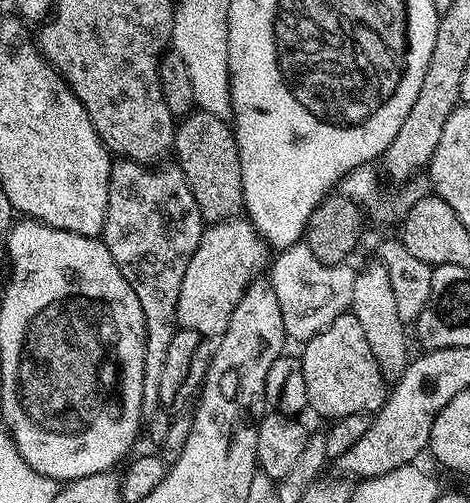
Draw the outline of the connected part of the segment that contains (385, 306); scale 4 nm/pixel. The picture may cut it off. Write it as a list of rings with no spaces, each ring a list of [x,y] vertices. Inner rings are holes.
[[[371,262],[371,267],[359,270],[356,274],[356,289],[352,289],[352,305],[350,311],[360,321],[360,329],[364,329],[364,337],[368,337],[368,349],[372,349],[372,357],[380,365],[380,373],[388,381],[393,381],[404,373],[408,362],[406,355],[407,324],[403,323],[396,309],[396,296],[392,293],[392,280],[388,277],[388,269],[380,262]]]

